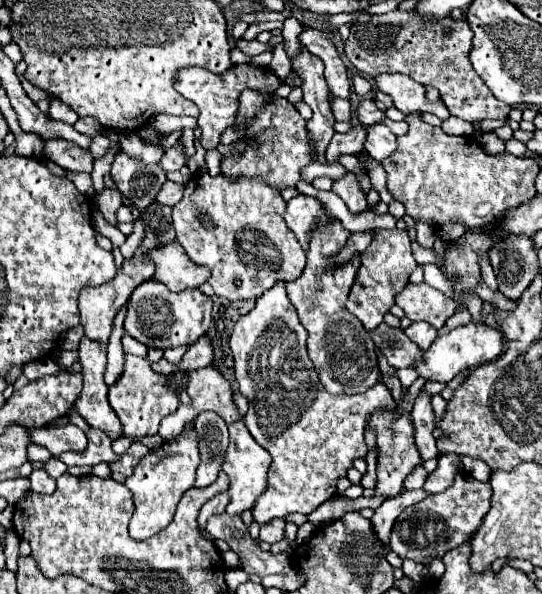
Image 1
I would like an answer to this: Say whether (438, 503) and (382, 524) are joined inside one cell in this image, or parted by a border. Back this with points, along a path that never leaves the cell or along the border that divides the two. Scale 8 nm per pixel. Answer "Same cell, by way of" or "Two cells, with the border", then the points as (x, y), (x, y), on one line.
Two cells, with the border (389, 547), (391, 532), (396, 519), (403, 513), (403, 510), (422, 502), (428, 495)

